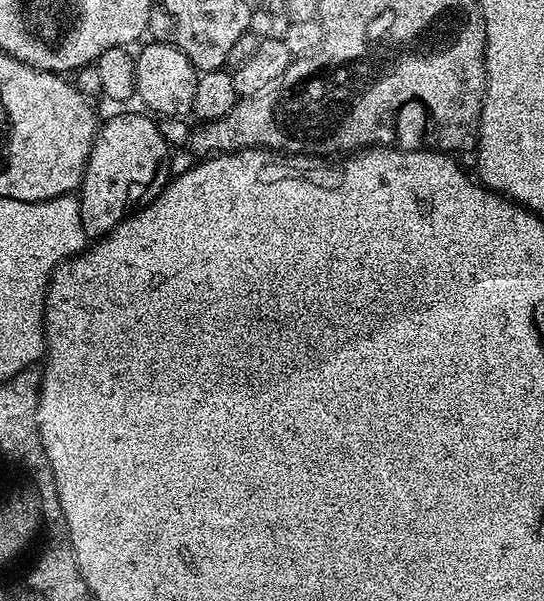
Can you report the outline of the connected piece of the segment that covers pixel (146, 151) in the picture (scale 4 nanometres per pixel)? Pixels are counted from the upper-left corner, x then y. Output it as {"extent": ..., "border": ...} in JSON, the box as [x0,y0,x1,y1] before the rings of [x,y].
{"extent":[77,114,169,239],"border":[[[119,114],[108,122],[106,119],[95,136],[95,143],[83,173],[83,184],[77,194],[81,224],[88,239],[106,238],[129,212],[140,204],[152,202],[169,181],[168,142],[163,139],[156,119],[143,114]]]}

